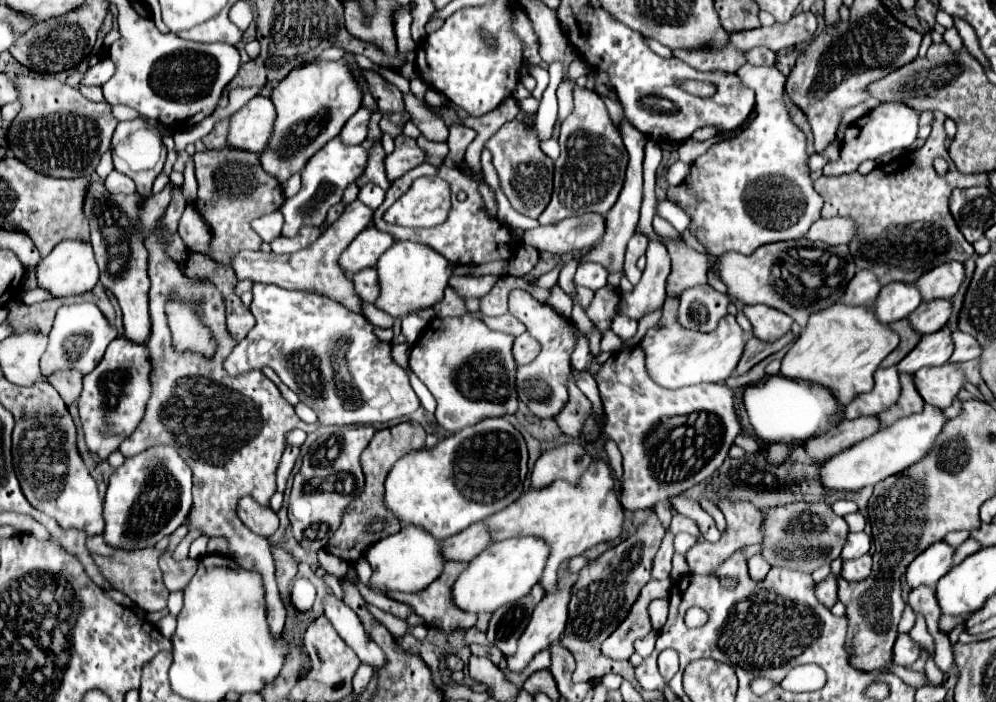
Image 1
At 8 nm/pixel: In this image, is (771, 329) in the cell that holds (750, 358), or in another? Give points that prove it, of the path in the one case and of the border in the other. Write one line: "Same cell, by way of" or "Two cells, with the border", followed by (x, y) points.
Two cells, with the border (751, 336), (758, 338), (758, 340), (761, 340), (763, 343), (769, 344), (777, 342), (779, 339), (782, 339), (788, 332), (791, 332)

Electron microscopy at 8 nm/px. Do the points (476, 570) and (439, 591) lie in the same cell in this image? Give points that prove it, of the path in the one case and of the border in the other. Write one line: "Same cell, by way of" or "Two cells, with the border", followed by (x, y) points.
Two cells, with the border (467, 563), (466, 569), (458, 576), (458, 579), (452, 586), (452, 596), (454, 602), (462, 610), (475, 612), (477, 615)

